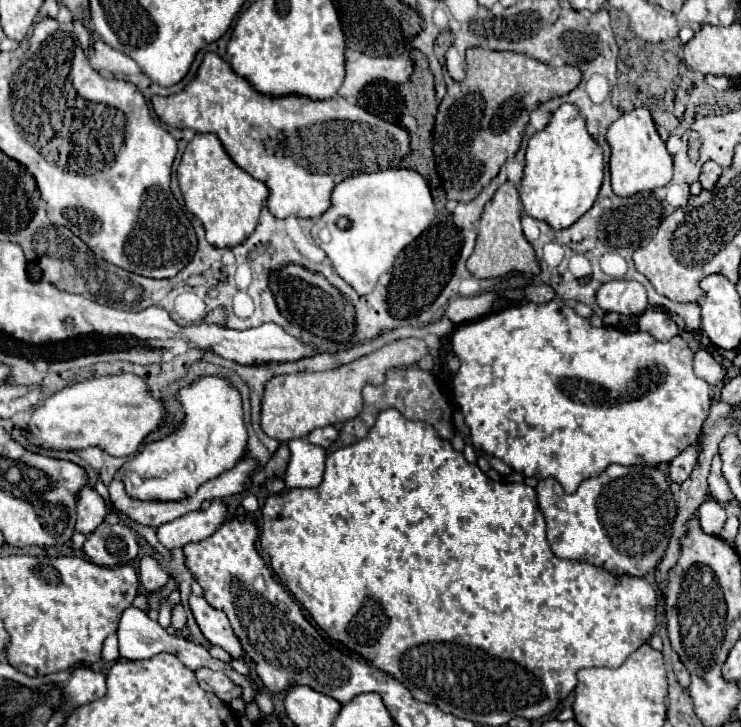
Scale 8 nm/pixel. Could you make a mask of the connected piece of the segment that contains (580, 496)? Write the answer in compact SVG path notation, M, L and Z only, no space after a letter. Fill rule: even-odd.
M609 466L603 474L595 478L587 478L581 482L575 494L565 494L561 484L555 478L539 480L535 486L539 510L545 516L547 524L547 540L557 558L565 560L587 560L595 566L603 566L609 572L645 576L655 570L661 556L667 550L667 542L671 536L671 524L677 514L677 504L669 490L667 472L659 466ZM639 522L639 528L633 526Z

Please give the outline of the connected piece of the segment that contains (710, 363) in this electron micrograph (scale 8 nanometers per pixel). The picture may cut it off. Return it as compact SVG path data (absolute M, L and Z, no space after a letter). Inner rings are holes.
M709 350L695 352L695 374L709 384L721 384L725 380L725 366Z

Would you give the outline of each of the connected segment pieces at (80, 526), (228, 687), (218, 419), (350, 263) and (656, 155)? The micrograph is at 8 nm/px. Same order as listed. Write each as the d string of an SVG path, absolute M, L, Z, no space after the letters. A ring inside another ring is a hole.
M83 488L77 500L77 524L75 530L89 536L105 518L107 508L103 498L93 488Z
M199 668L195 672L195 676L197 676L197 682L203 690L219 696L219 700L223 700L227 704L233 698L241 698L241 694L243 694L243 690L235 682L231 682L231 678L223 672L215 672L211 668Z
M199 376L189 386L177 392L183 406L183 424L165 438L145 444L123 468L127 476L125 488L129 496L141 500L183 500L197 492L197 488L231 470L247 452L247 428L243 420L243 400L229 378ZM139 474L143 484L135 486L129 476Z
M391 168L391 170L381 170L381 172L373 172L373 174L359 174L359 176L351 176L343 182L339 182L333 192L331 192L331 206L327 212L323 212L319 218L303 218L311 219L311 237L315 240L315 244L327 254L327 258L331 260L335 272L355 290L361 294L369 294L375 287L375 284L389 287L391 276L385 272L391 270L397 254L409 246L425 228L431 226L435 218L435 206L433 206L433 198L429 192L427 182L423 180L423 176L415 170L405 170L405 168ZM347 218L347 226L339 228L339 220Z
M647 108L625 112L607 128L605 138L611 146L611 158L609 158L611 186L617 196L627 198L637 192L649 192L669 184L673 176L673 158L667 152L665 142L659 138Z

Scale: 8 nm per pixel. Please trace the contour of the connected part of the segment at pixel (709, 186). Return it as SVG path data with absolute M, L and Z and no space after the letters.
M709 160L709 162L703 164L699 182L701 182L701 186L703 186L705 190L713 190L713 186L715 186L715 182L719 180L721 174L723 174L723 168L721 168L719 164L715 164L713 160Z

